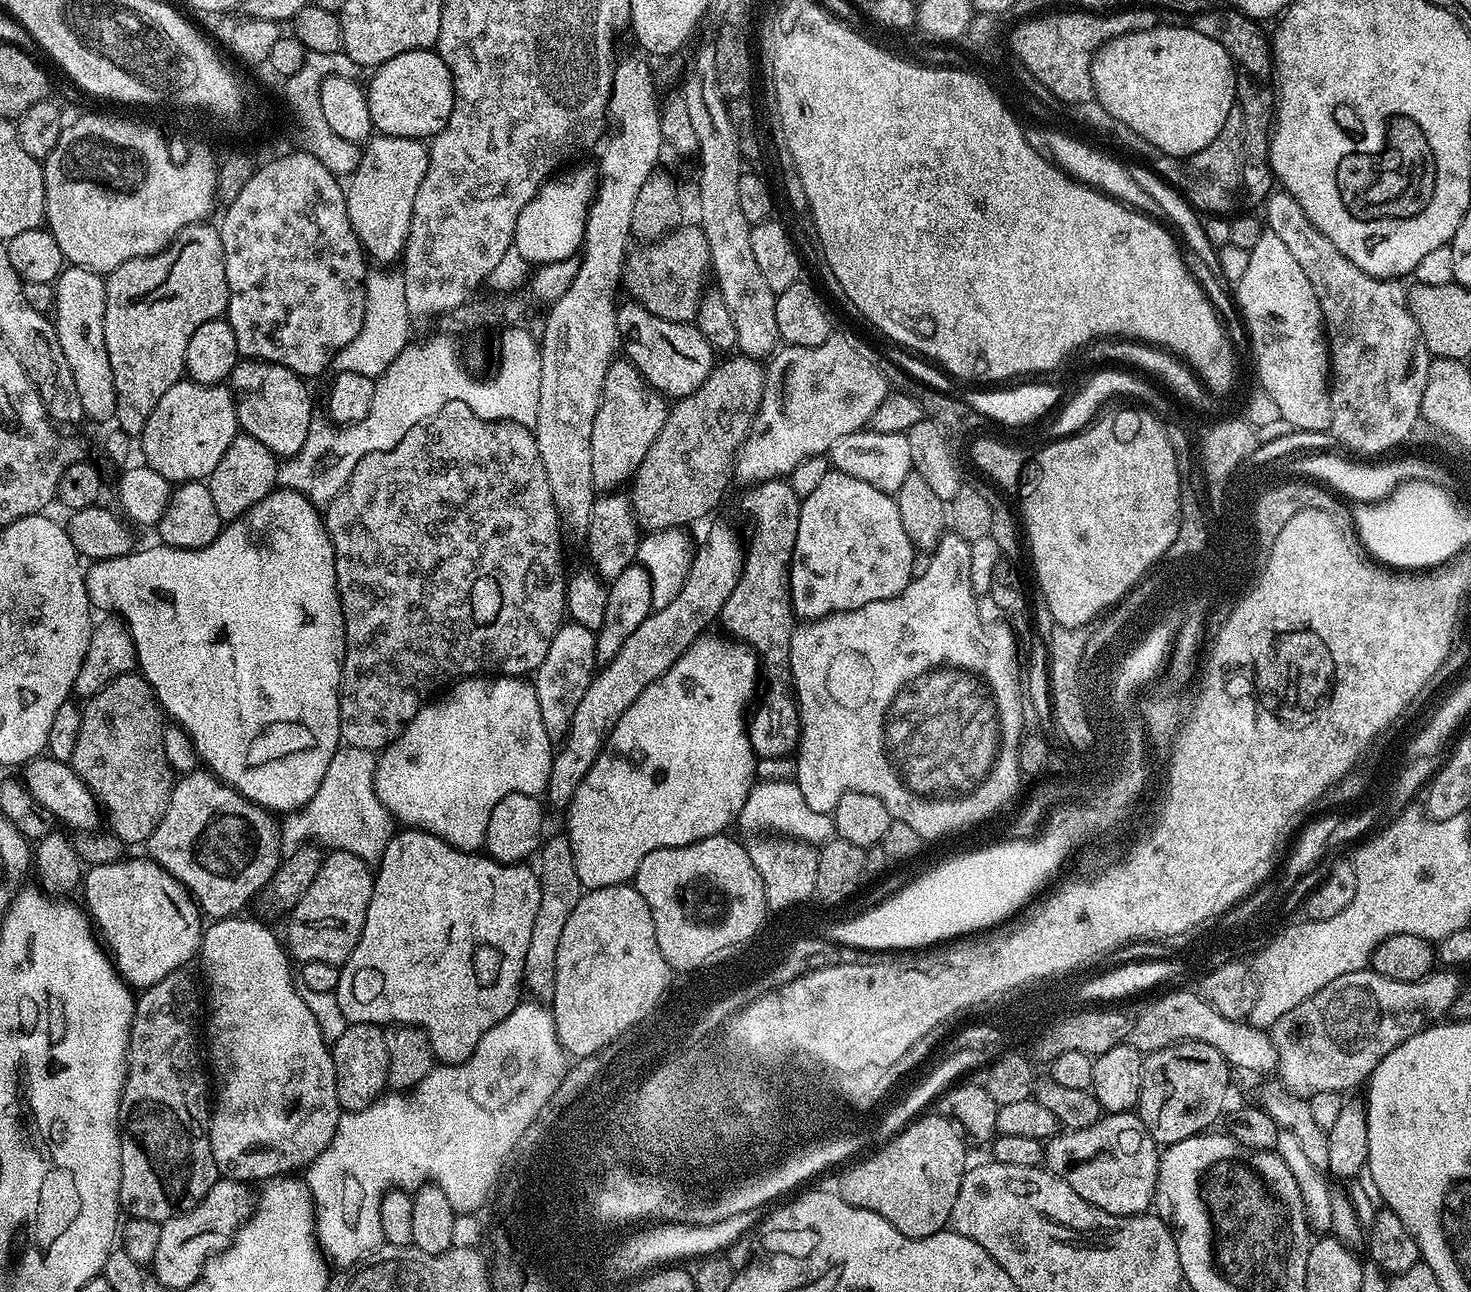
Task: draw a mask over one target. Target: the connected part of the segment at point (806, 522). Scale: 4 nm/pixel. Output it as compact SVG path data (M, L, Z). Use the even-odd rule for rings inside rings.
M829 470L814 494L800 502L798 538L794 538L794 554L788 566L792 611L801 621L811 622L831 617L834 612L849 612L870 602L894 598L912 580L912 555L914 549L906 530L902 530L895 495L874 490L870 482L850 478L850 474Z

